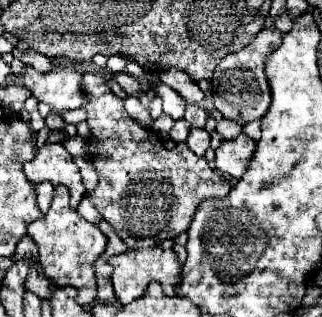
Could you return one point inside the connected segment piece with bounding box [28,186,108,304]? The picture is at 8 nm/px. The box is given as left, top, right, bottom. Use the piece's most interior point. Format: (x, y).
(68, 245)

